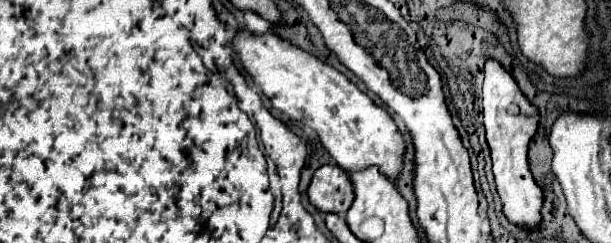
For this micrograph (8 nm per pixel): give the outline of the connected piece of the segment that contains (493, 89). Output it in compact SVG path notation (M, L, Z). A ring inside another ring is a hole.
M485 63L485 85L483 85L483 119L487 131L487 143L493 159L493 175L497 183L497 191L503 201L503 213L509 221L523 227L537 227L541 221L539 209L543 205L543 193L539 185L533 181L529 171L527 151L529 141L537 131L537 109L523 97L515 79L497 63ZM507 107L519 107L519 115L511 115Z

